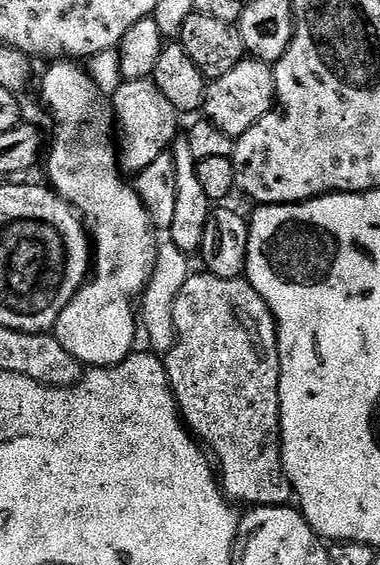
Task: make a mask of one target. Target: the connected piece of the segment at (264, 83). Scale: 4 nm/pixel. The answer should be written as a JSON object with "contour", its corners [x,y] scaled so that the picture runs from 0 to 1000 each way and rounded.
{"contour":[[[645,103],[603,124],[603,131],[582,131],[582,138],[553,143],[545,152],[545,177],[534,182],[529,198],[542,211],[571,223],[592,237],[613,242],[642,241],[697,202],[724,189],[724,124],[695,106]]]}

